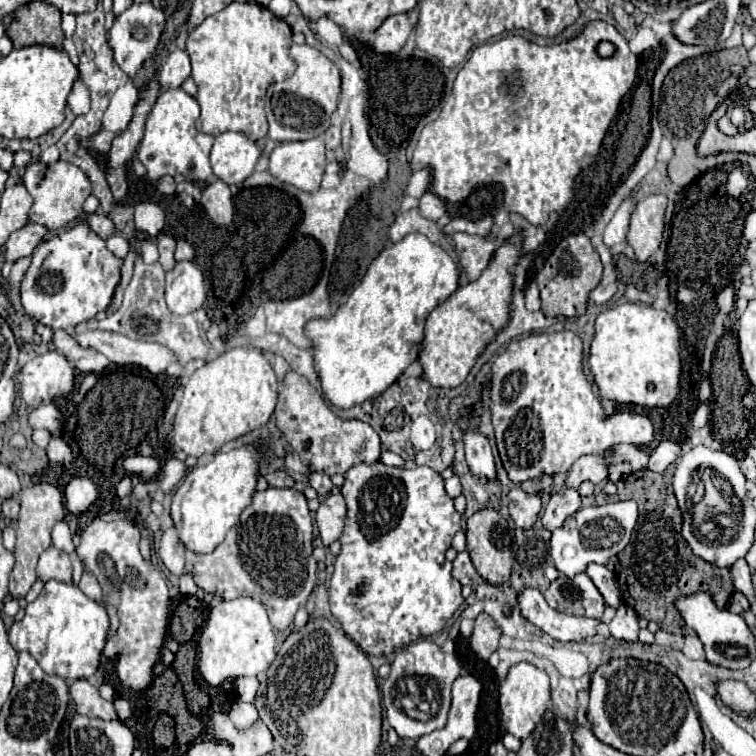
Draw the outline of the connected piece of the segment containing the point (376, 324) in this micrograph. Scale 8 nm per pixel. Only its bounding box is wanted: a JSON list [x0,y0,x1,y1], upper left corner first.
[306,233,458,409]

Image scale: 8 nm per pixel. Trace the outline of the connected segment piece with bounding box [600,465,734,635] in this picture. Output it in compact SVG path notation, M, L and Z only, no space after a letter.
M670 465L664 473L654 473L650 469L636 471L616 483L618 493L614 497L604 495L604 501L600 503L622 501L622 499L634 499L638 503L640 517L634 529L634 539L630 539L626 549L618 555L630 595L626 597L626 605L630 605L638 617L656 621L660 629L684 635L686 623L682 623L682 615L678 615L678 609L674 607L674 603L682 595L694 595L698 591L706 591L714 599L718 609L726 609L728 599L734 593L734 587L728 569L722 571L692 555L686 539L680 533L682 515L676 505L676 497L672 493L672 477L674 477L674 465Z

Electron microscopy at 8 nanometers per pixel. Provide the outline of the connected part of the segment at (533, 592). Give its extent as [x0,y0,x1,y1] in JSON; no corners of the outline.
[518,589,598,643]

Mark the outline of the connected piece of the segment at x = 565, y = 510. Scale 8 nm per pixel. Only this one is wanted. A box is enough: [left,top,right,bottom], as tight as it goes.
[542,489,582,531]

